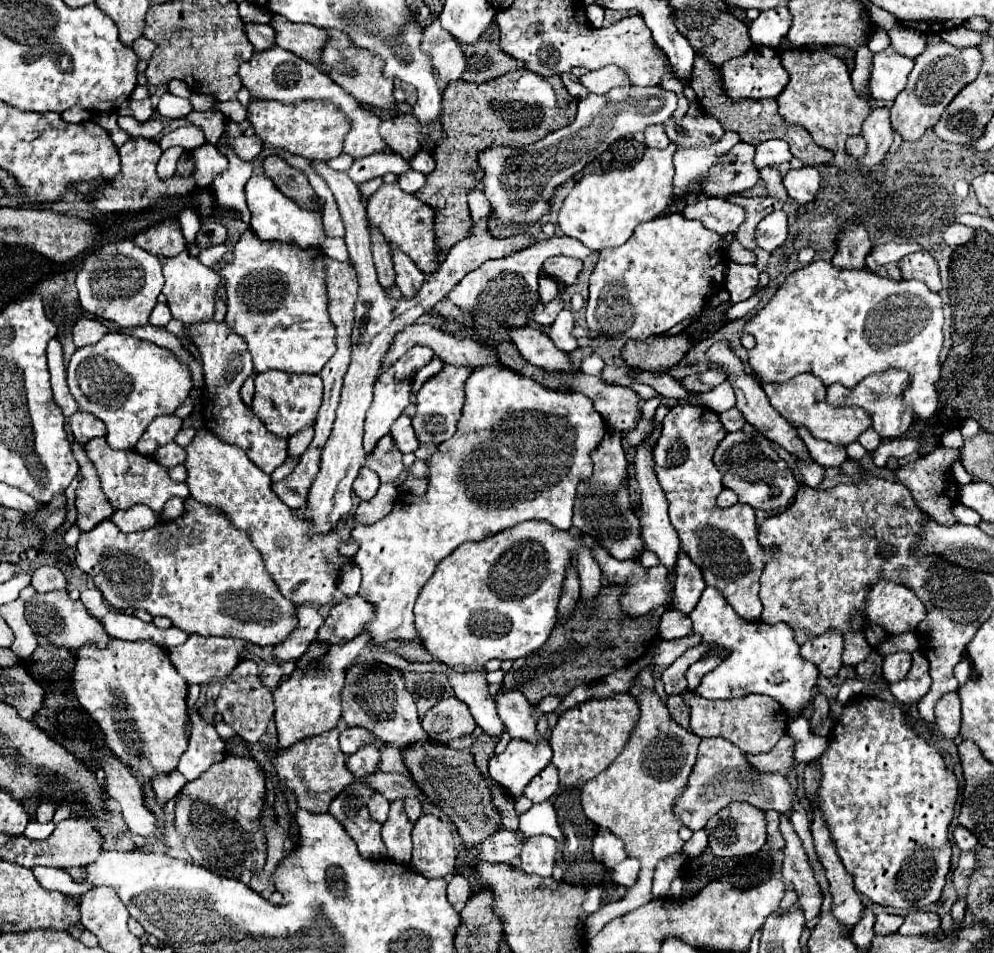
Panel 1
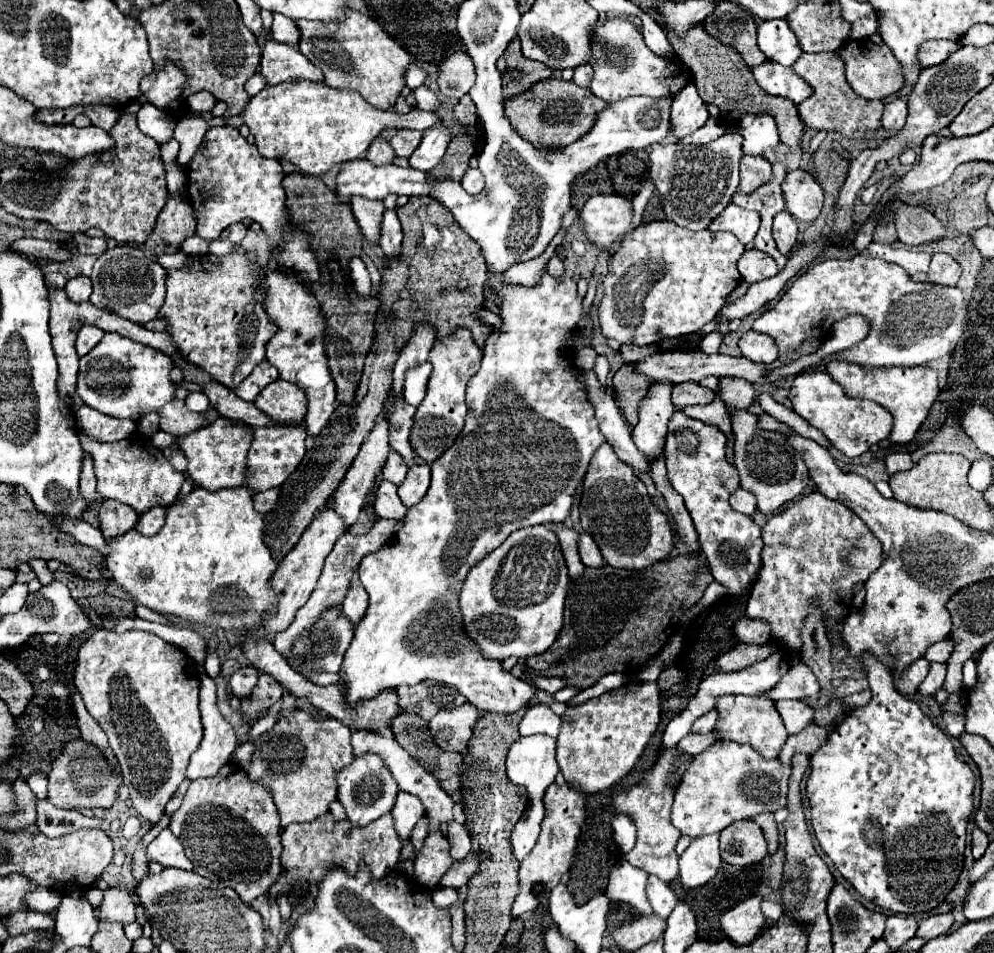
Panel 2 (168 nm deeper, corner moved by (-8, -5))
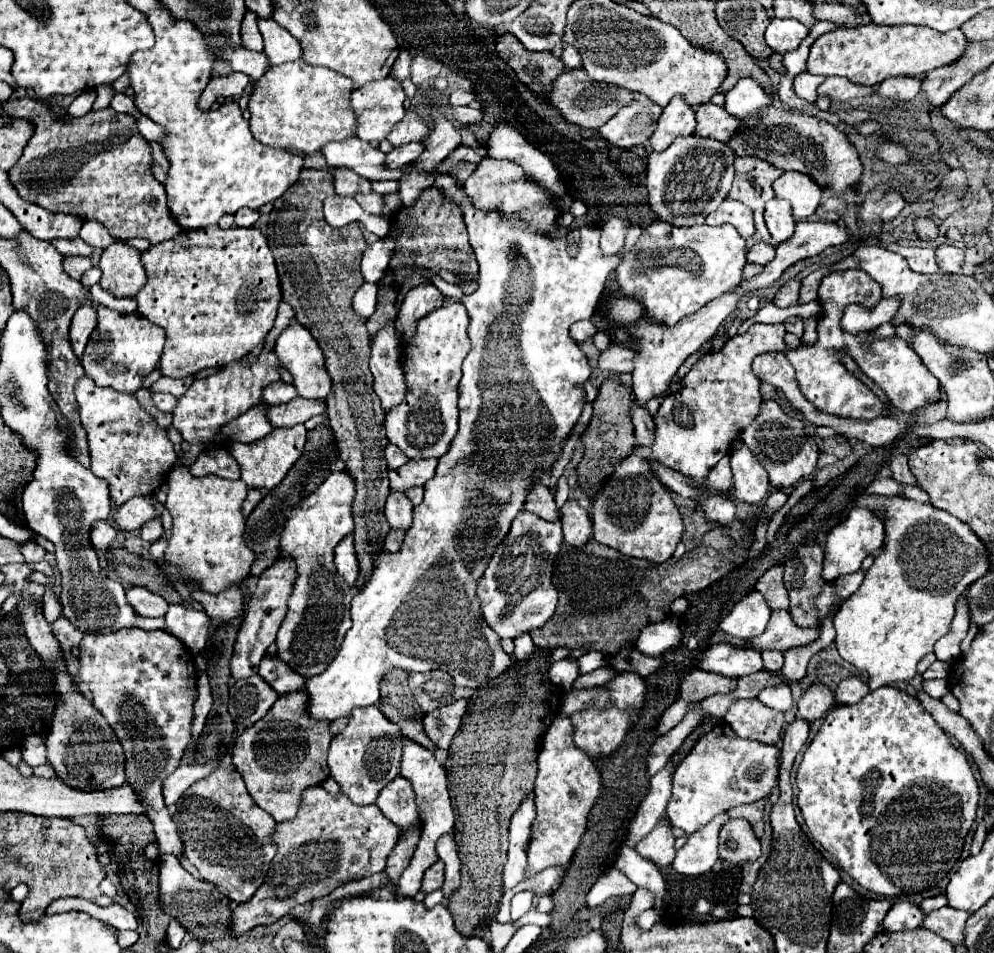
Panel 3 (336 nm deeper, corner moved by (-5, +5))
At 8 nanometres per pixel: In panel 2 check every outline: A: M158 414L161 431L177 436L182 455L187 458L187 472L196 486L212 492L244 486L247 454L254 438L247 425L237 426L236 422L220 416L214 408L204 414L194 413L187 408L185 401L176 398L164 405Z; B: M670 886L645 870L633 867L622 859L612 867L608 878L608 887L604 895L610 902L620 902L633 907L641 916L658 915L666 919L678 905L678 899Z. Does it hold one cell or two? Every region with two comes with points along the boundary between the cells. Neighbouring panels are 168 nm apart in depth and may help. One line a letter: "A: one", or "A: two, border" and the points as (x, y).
A: two, border (220, 416), (197, 430), (177, 436)
B: two, border (649, 875), (645, 885), (645, 893), (646, 899), (654, 913)

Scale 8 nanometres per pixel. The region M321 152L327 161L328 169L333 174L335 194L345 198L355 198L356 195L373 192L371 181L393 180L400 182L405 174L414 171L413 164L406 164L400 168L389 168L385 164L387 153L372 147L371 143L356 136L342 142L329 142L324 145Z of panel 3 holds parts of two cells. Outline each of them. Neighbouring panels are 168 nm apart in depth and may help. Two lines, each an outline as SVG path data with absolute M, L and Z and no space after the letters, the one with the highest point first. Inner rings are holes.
M352 137L342 142L329 142L321 149L328 169L348 169L368 181L400 182L405 174L414 171L413 164L400 168L389 168L385 164L387 153L372 147L371 143Z
M331 169L334 180L335 194L345 198L355 198L359 194L373 192L372 185L368 179L349 171L348 169Z

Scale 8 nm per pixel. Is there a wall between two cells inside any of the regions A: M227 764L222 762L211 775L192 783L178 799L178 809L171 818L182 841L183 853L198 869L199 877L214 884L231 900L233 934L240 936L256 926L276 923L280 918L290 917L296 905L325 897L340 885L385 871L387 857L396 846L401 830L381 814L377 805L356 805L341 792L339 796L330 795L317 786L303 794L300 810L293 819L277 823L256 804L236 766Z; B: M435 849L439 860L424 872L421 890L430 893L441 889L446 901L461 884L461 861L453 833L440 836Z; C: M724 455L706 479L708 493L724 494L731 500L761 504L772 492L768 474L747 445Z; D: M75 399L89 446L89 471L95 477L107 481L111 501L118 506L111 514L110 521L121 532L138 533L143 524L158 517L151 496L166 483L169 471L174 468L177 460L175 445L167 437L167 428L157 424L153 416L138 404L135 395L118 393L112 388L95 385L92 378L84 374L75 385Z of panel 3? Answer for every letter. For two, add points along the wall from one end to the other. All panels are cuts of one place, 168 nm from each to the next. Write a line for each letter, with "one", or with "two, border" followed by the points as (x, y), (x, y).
A: two, border (277, 823), (271, 837), (276, 851), (263, 882), (243, 903), (232, 905)
B: two, border (439, 860), (444, 864), (444, 877), (441, 888)
C: two, border (731, 454), (729, 458), (731, 484), (727, 494)
D: two, border (150, 497), (136, 495), (118, 506)

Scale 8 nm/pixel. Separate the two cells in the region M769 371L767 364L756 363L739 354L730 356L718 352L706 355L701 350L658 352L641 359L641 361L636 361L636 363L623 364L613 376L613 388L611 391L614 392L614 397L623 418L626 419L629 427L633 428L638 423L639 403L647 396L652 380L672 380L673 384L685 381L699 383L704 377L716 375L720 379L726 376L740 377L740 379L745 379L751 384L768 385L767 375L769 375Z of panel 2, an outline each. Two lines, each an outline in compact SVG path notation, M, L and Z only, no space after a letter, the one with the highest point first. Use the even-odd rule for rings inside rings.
M701 350L658 352L641 359L641 361L636 361L636 363L631 362L629 365L632 366L632 370L635 370L636 374L642 374L651 380L672 380L673 384L685 381L699 383L704 377L716 375L720 379L726 376L740 377L751 384L768 385L767 375L770 371L767 364L756 363L739 354L730 356L718 352L706 355Z
M623 364L613 376L614 397L630 428L638 423L639 403L647 396L651 378L636 374L629 364Z

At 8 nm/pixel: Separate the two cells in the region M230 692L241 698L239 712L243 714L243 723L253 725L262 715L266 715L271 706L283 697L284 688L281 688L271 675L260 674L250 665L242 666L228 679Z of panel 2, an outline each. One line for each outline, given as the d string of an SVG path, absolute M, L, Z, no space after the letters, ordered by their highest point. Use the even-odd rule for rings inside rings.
M250 665L237 669L228 679L230 692L239 698L251 694L257 684L257 680L259 680L259 674L260 672Z
M259 674L259 680L251 694L241 698L239 712L243 714L243 723L253 725L262 715L266 715L271 706L283 697L281 688L271 675Z

